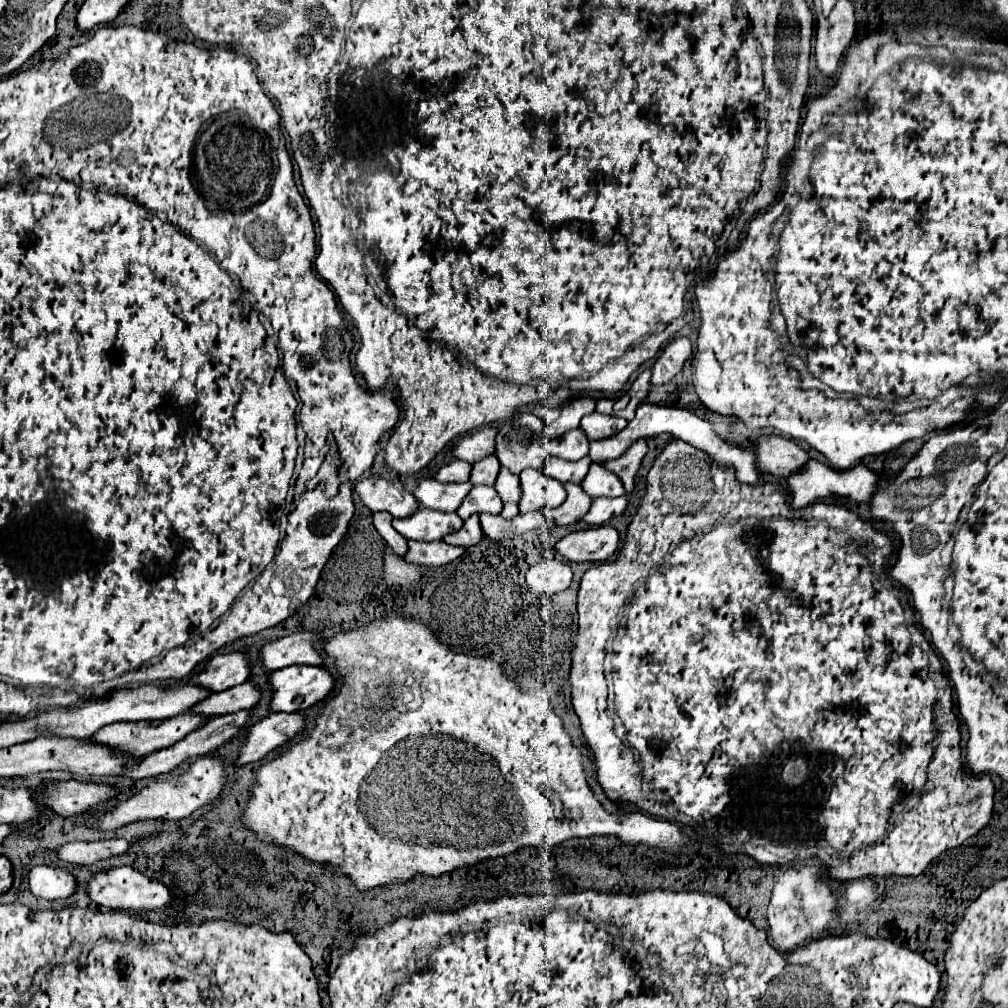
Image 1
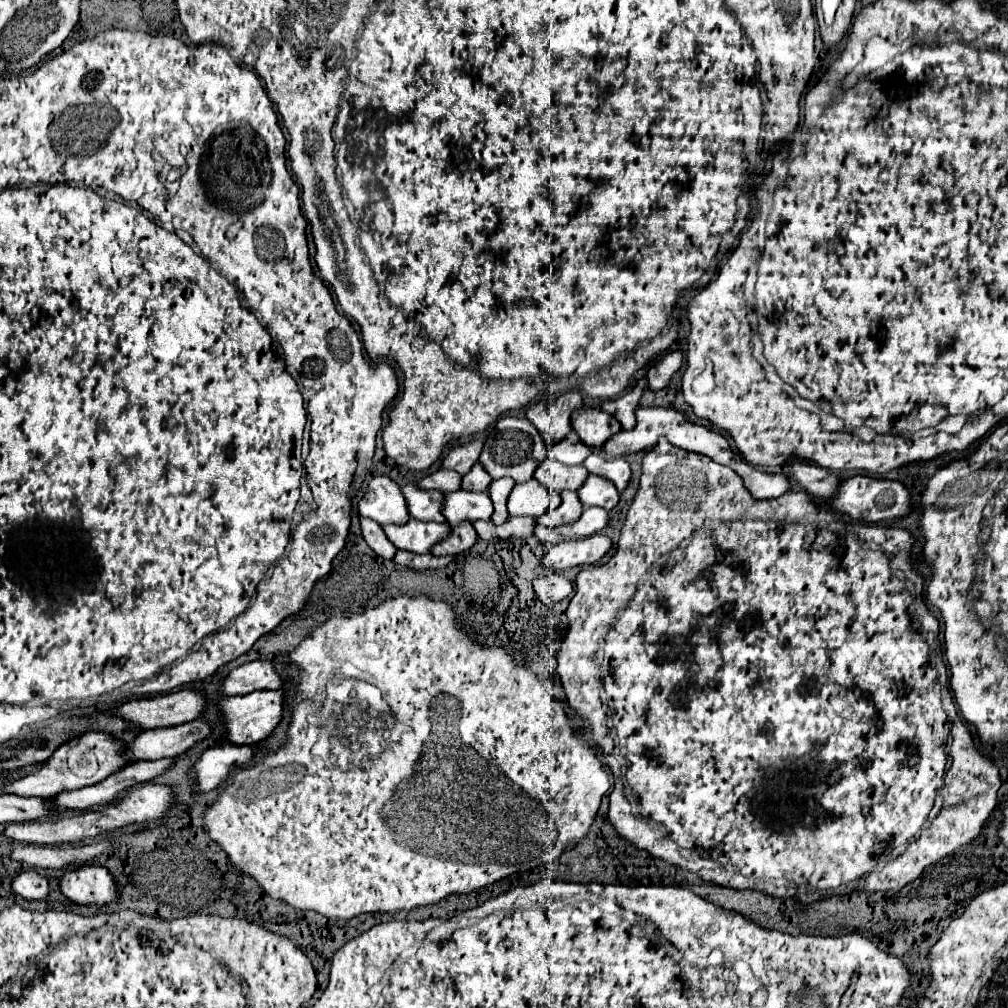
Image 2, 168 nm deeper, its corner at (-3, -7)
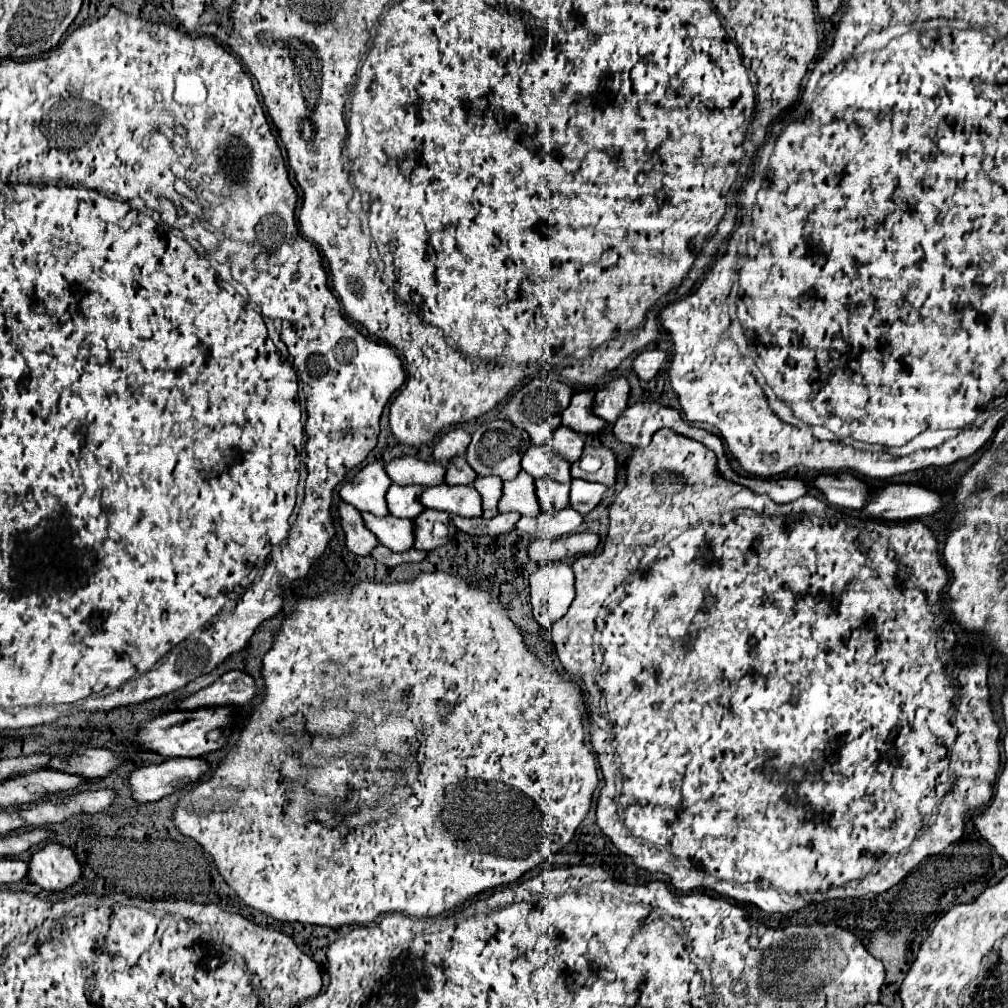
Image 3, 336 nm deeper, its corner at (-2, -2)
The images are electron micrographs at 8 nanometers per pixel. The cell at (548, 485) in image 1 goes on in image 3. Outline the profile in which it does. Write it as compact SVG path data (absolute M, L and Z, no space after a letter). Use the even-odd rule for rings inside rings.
M521 471L513 481L505 481L499 511L501 513L517 511L527 517L537 517L541 513L541 507L535 495L535 479Z

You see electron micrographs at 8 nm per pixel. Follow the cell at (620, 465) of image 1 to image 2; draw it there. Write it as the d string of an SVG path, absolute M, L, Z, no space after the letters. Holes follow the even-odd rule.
M591 454L584 460L584 468L588 468L590 474L602 476L606 480L610 480L618 492L622 492L628 486L630 480L630 464L624 458L616 458L616 460L604 460L602 456Z

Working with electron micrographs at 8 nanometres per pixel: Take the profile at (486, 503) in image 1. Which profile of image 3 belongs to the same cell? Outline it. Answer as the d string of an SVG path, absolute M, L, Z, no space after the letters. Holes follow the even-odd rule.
M447 483L427 487L421 495L421 503L427 509L435 511L447 511L449 515L461 515L461 517L481 517L481 495L475 491L473 485L467 487L451 487Z

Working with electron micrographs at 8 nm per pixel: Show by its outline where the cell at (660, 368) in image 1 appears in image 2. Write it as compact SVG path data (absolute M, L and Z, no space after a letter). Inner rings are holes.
M668 352L666 356L662 356L658 362L654 362L650 368L648 368L648 374L646 374L646 380L648 380L648 388L650 390L662 390L670 378L674 376L674 372L678 372L682 366L682 352Z

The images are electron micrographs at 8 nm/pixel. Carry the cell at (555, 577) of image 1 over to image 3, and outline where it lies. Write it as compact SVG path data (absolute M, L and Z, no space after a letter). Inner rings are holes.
M547 563L529 575L533 617L547 629L561 619L573 597L573 571L565 563Z

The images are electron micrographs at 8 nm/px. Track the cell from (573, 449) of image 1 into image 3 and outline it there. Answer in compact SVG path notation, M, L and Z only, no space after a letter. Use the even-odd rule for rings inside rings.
M559 427L559 431L555 431L555 435L551 435L549 445L553 447L553 451L557 455L561 455L569 463L573 463L573 461L577 461L581 457L585 441L583 441L583 437L579 433L571 431L569 427Z

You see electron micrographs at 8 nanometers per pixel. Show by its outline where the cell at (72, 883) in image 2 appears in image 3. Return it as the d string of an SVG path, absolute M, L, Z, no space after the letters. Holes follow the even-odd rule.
M45 845L29 861L29 881L45 891L63 891L83 877L83 863L61 845Z

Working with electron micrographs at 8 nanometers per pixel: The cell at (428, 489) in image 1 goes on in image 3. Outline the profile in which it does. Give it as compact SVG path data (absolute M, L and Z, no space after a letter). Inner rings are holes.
M391 485L387 491L387 505L389 513L393 517L407 517L415 519L419 513L423 513L423 503L419 501L421 493L425 489L421 485Z

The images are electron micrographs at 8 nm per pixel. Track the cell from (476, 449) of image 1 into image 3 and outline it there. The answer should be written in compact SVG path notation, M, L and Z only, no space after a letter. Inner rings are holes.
M451 429L445 437L439 439L439 443L433 449L433 457L437 463L447 465L453 457L463 457L467 451L467 445L471 443L471 435L465 429Z

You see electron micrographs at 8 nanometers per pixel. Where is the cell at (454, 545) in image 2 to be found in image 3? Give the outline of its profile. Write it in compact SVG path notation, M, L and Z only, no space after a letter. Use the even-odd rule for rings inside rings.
M425 509L423 515L419 515L415 519L415 549L423 549L423 551L431 551L435 547L447 545L453 537L457 535L457 527L451 523L449 515L443 511L435 511L435 509ZM441 521L451 529L451 535L447 539L437 539L433 537L433 523Z

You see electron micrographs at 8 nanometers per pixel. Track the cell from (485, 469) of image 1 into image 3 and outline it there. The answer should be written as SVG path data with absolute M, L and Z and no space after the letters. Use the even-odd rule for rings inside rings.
M455 457L449 465L447 465L447 485L473 485L475 479L479 475L475 475L475 471L471 471L469 463L465 461L465 457Z

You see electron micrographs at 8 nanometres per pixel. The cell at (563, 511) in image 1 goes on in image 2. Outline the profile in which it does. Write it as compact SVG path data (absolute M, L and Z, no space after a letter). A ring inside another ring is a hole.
M564 490L564 492L560 492L560 498L562 498L562 502L560 502L558 508L552 508L544 516L538 518L540 524L544 524L548 528L556 528L560 524L574 522L582 514L582 504L580 504L576 492Z

